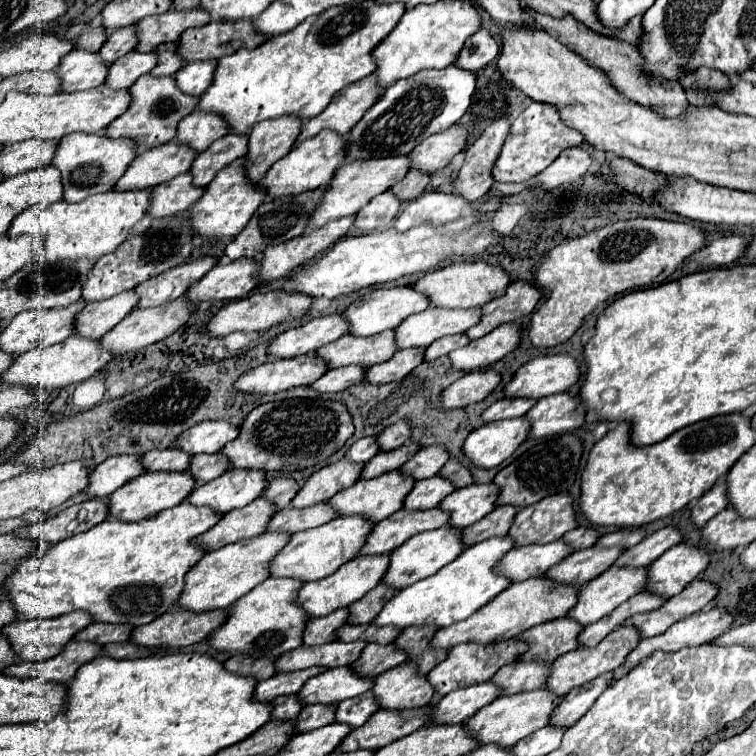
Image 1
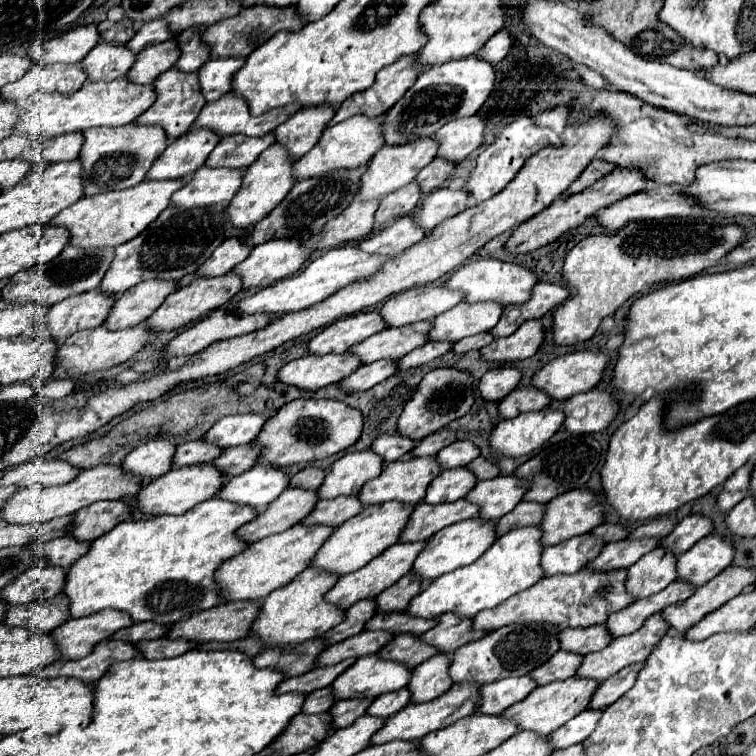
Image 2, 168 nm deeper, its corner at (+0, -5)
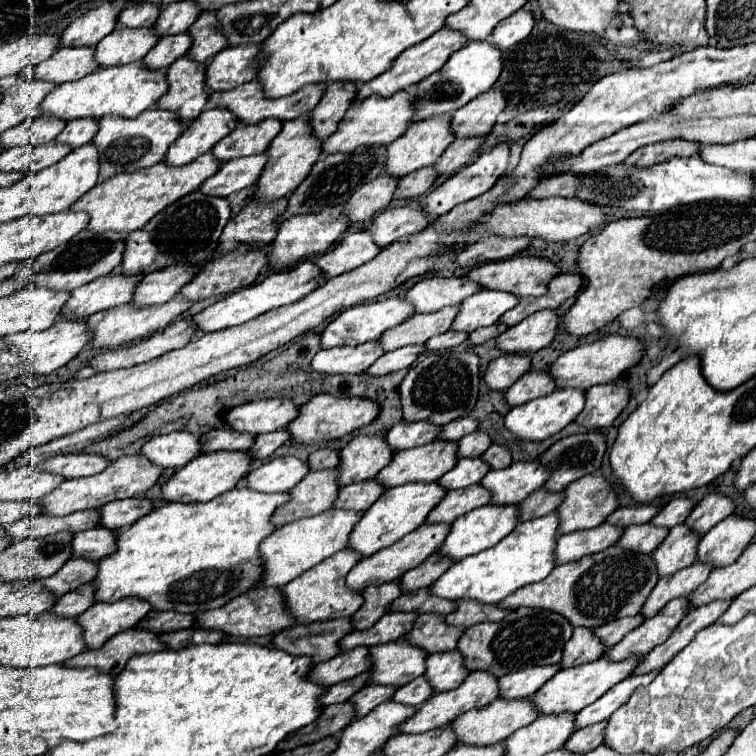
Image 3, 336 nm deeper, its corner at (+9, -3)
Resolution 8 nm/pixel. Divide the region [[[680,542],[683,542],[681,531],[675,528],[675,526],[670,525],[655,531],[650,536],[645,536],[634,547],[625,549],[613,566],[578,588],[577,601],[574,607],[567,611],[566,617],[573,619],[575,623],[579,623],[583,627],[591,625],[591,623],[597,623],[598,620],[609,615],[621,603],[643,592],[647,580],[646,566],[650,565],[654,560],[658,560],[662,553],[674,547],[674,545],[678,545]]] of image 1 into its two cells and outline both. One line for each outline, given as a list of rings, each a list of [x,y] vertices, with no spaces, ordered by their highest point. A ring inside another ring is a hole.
[[[675,526],[664,527],[652,533],[650,536],[645,536],[640,543],[625,549],[620,554],[619,559],[615,561],[615,567],[639,568],[650,565],[654,560],[662,555],[667,549],[683,542],[681,531]]]
[[[611,566],[604,573],[578,588],[577,601],[574,607],[567,611],[566,617],[573,619],[575,623],[579,623],[583,627],[591,625],[591,623],[597,623],[598,620],[609,615],[621,603],[643,592],[646,580],[647,570],[644,567],[633,569]]]

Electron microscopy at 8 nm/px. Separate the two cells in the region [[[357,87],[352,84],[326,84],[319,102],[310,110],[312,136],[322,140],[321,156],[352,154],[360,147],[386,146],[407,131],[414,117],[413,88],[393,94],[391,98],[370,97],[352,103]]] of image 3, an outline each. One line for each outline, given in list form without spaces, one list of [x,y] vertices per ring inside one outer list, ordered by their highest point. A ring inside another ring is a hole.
[[[326,84],[318,104],[310,110],[309,127],[313,137],[323,141],[333,134],[350,108],[356,90],[352,84]]]
[[[410,88],[393,94],[391,98],[370,97],[361,102],[351,103],[333,134],[322,141],[321,156],[352,154],[360,147],[390,144],[407,131],[414,117],[413,97],[413,88]]]

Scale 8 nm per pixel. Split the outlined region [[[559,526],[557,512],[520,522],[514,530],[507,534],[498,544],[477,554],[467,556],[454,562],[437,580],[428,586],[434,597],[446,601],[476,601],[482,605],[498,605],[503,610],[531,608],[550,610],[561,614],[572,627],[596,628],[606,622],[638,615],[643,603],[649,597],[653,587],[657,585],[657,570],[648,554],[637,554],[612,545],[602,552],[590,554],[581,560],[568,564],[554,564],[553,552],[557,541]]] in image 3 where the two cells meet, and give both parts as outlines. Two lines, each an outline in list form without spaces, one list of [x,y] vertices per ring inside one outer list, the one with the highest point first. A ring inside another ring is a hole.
[[[557,512],[520,522],[498,544],[477,554],[454,562],[437,580],[428,586],[434,597],[446,601],[476,601],[482,605],[498,605],[523,586],[543,580],[555,568],[553,552],[559,526]]]
[[[612,545],[602,552],[590,554],[589,557],[583,557],[581,560],[555,565],[553,571],[543,580],[516,590],[510,596],[505,597],[502,602],[499,602],[498,606],[503,610],[524,607],[550,610],[565,617],[572,624],[572,627],[592,629],[604,625],[606,622],[638,615],[658,580],[660,578],[658,578],[657,570],[654,569],[654,562],[650,559],[650,555],[633,553],[630,550],[623,550]]]

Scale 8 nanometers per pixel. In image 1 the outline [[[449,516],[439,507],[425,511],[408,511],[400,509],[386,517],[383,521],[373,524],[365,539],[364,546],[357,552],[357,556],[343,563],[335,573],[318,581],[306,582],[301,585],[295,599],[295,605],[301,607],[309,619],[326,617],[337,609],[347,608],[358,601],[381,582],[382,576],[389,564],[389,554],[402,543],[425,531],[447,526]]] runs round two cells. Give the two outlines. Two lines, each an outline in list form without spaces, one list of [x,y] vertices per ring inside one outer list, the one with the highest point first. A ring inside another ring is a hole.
[[[439,507],[425,511],[400,509],[383,521],[373,524],[357,556],[390,554],[414,535],[447,526],[448,521],[449,516]]]
[[[389,554],[368,555],[366,557],[356,556],[354,559],[343,563],[332,575],[301,585],[295,599],[295,605],[301,607],[309,619],[326,617],[326,615],[330,615],[337,609],[347,608],[381,582],[388,564]]]

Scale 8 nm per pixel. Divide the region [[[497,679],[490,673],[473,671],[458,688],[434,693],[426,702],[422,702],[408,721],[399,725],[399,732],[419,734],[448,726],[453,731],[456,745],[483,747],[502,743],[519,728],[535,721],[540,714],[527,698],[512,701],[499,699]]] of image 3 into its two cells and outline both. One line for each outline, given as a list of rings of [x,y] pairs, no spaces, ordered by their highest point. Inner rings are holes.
[[[473,671],[466,676],[463,683],[458,688],[445,692],[432,694],[426,702],[422,702],[416,707],[416,712],[410,716],[408,721],[399,725],[399,732],[404,734],[419,734],[430,732],[436,728],[446,727],[457,716],[472,710],[473,708],[481,708],[496,700],[498,697],[498,685],[495,675],[490,673],[482,673],[482,671]]]
[[[497,697],[496,700],[493,700],[493,702],[490,702],[486,706],[473,708],[457,716],[447,726],[453,731],[456,745],[483,747],[502,743],[510,734],[535,721],[539,715],[534,710],[533,705],[530,705],[530,701],[527,698],[502,701],[502,699]]]

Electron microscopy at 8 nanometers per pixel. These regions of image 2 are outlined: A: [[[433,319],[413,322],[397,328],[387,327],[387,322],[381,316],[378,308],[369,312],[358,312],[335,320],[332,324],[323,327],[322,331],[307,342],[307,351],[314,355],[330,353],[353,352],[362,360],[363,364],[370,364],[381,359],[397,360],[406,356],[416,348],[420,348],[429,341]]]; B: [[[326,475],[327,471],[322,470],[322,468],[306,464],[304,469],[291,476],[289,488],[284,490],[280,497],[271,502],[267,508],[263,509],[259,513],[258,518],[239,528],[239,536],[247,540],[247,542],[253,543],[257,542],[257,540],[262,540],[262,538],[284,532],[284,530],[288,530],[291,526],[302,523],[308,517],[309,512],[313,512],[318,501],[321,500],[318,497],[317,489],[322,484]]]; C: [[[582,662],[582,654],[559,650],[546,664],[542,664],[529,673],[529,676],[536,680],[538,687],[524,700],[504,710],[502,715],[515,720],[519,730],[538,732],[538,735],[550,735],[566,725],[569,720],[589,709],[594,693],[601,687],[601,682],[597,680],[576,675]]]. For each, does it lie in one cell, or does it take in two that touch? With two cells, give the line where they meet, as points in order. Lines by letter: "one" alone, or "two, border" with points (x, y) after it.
A: two, border (386, 327), (362, 339), (349, 350)
B: two, border (289, 487), (302, 487), (316, 491)
C: two, border (575, 675), (571, 675), (566, 679), (538, 685)

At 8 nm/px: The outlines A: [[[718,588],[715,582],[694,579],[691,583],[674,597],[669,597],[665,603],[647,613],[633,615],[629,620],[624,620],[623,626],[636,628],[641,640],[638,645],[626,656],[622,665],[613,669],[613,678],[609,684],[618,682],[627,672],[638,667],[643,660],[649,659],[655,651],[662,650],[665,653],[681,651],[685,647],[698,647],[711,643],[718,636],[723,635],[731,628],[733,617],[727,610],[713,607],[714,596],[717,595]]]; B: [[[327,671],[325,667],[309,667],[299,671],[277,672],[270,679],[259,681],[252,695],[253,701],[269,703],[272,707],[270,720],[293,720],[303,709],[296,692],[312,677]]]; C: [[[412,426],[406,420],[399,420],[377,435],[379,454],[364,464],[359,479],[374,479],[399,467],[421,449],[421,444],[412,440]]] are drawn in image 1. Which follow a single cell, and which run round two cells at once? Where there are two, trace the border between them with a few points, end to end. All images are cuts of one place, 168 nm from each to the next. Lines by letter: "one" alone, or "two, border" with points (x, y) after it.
A: two, border (711, 605), (709, 604), (681, 618), (659, 634), (641, 638)
B: two, border (295, 694), (280, 695), (268, 702)
C: two, border (411, 440), (392, 450), (382, 451), (379, 454)

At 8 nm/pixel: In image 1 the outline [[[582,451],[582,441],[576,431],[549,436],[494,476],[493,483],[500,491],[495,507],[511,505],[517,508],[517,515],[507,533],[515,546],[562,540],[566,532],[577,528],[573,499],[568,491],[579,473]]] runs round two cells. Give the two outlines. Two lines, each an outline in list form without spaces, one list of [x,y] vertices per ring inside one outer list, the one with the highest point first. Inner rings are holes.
[[[576,431],[542,438],[494,476],[493,483],[500,491],[495,507],[511,505],[519,510],[538,503],[544,497],[567,494],[579,473],[582,451],[582,441]]]
[[[559,493],[517,510],[508,537],[518,547],[562,540],[566,532],[578,526],[572,502],[568,493]]]

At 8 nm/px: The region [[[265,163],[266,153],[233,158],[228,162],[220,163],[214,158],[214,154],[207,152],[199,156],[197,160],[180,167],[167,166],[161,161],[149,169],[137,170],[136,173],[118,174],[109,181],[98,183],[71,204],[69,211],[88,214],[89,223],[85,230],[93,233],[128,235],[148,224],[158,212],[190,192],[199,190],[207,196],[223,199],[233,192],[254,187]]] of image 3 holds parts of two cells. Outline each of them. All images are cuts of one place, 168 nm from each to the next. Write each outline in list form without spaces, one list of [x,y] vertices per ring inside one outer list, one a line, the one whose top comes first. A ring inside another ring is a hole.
[[[210,152],[180,167],[167,166],[161,161],[149,169],[137,170],[136,173],[118,174],[109,181],[98,183],[71,204],[69,211],[88,214],[89,223],[85,230],[93,233],[128,235],[148,224],[166,206],[177,202],[190,192],[199,190],[200,185],[206,178],[213,176],[219,166],[220,161],[216,160],[214,154]]]
[[[266,153],[249,157],[233,158],[220,163],[217,172],[200,185],[199,191],[207,196],[226,198],[233,192],[254,187],[262,167],[265,167]]]

